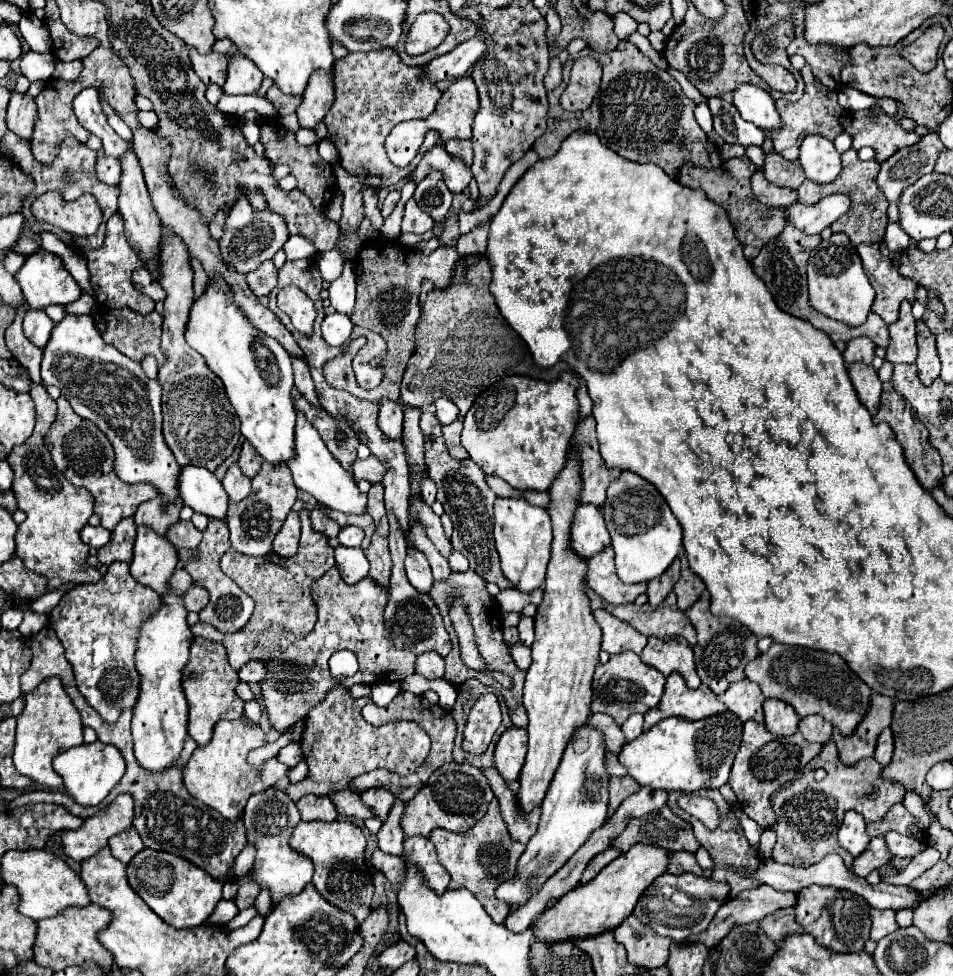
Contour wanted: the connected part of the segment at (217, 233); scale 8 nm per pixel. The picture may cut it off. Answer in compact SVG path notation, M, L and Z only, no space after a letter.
M228 210L222 212L222 214L224 214L224 216L218 216L218 214L216 214L214 220L212 220L208 225L210 232L212 232L212 238L216 241L218 241L218 238L222 236L222 228L224 228L225 220L228 218Z

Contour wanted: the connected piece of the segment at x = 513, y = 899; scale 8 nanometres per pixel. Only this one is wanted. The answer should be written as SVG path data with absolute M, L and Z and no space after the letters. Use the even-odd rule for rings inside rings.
M582 724L570 738L554 780L540 804L542 814L538 832L526 844L526 850L520 856L520 864L516 866L516 876L496 888L500 902L504 902L510 910L524 906L528 898L534 896L542 884L568 862L568 858L588 840L588 836L606 822L608 780L610 774L604 760L604 736L598 728Z

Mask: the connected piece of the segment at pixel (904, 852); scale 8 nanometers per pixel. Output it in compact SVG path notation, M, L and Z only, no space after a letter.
M896 832L884 834L884 840L886 840L890 852L894 856L900 856L900 858L914 858L916 854L920 854L928 848L928 844L924 840L902 836L902 834L896 834Z

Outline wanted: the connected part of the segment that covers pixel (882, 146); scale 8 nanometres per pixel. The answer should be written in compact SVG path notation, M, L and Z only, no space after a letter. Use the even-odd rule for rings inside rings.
M897 103L897 117L888 118L884 112L880 112L880 116L872 122L868 118L870 110L866 112L852 112L848 114L848 122L844 124L844 130L852 136L852 146L856 150L860 150L862 146L870 146L876 150L876 162L882 164L884 160L888 160L894 152L898 152L904 146L912 146L918 144L920 136L914 132L904 132L900 126L901 119L904 117L904 105Z

